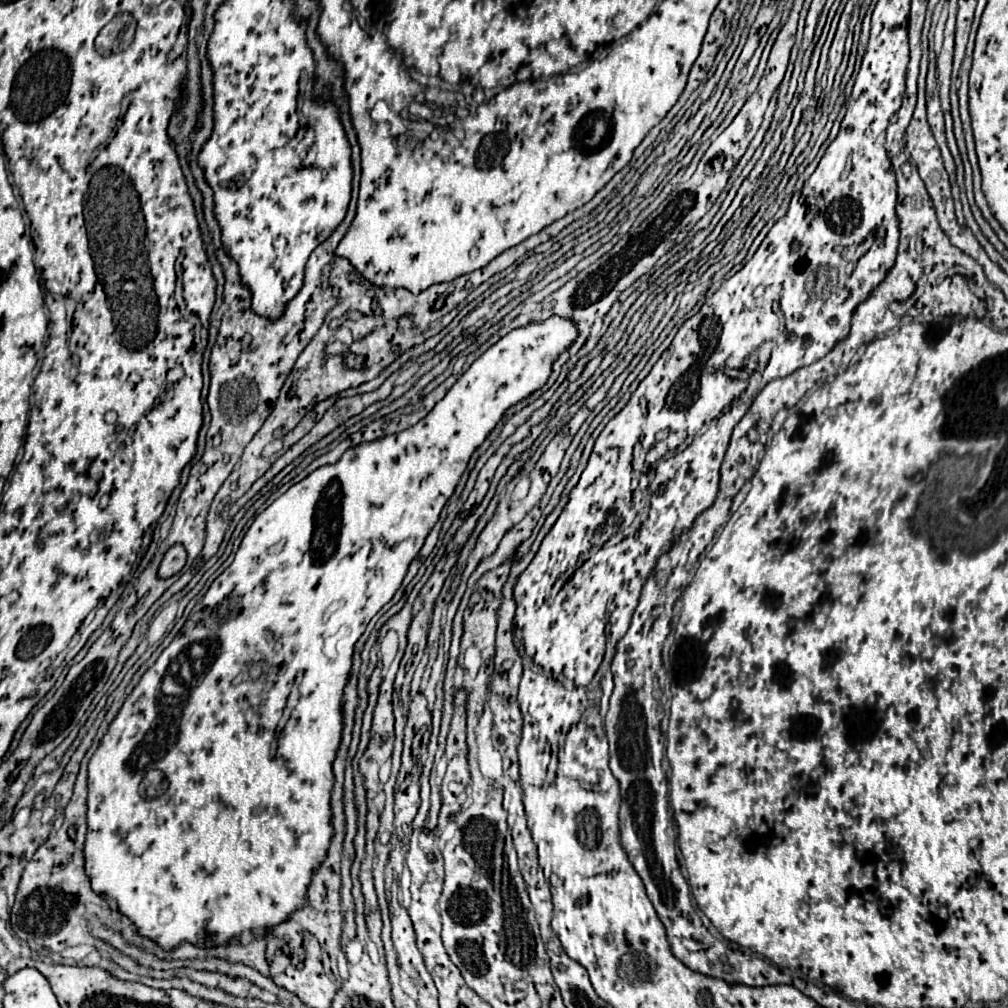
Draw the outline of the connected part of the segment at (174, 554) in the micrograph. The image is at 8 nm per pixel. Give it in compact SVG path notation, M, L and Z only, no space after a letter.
M175 544L171 546L165 556L163 556L163 562L159 566L159 576L161 578L169 578L173 574L177 574L183 566L185 566L185 558L187 558L187 552L183 548L183 544Z

